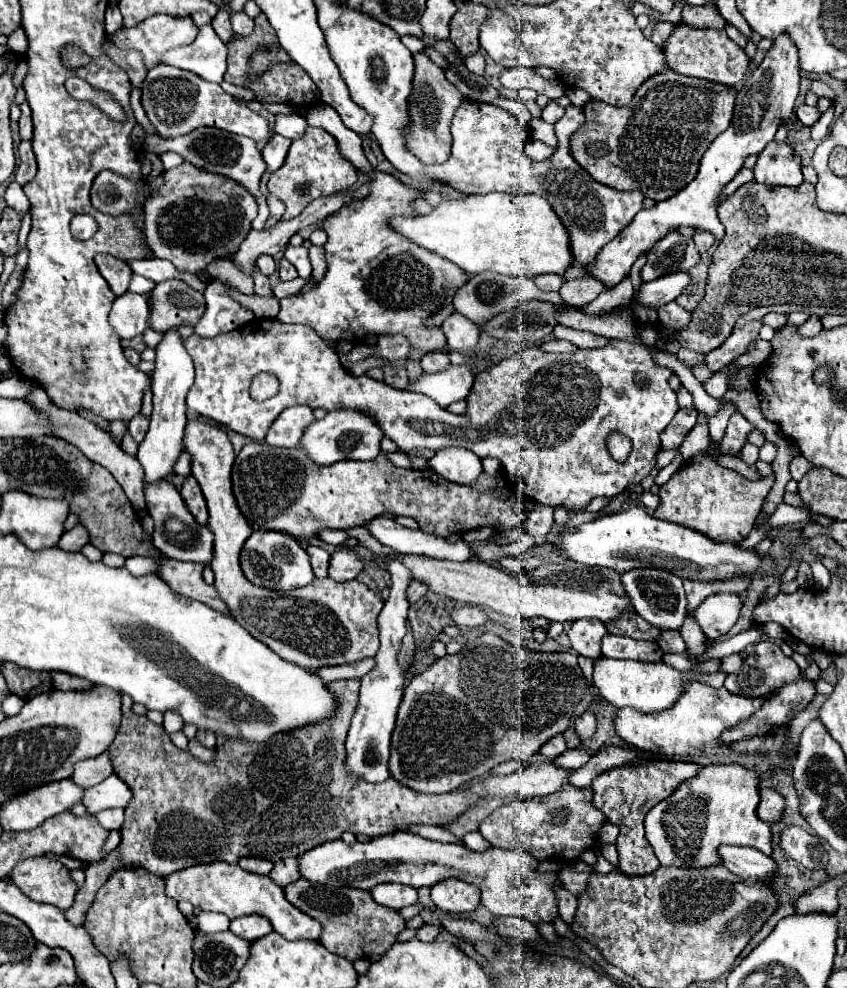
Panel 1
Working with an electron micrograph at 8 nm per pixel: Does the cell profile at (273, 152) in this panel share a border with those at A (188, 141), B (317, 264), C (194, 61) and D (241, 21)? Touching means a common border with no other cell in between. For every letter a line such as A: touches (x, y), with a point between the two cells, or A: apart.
A: touches (264, 161)
B: apart
C: apart
D: apart

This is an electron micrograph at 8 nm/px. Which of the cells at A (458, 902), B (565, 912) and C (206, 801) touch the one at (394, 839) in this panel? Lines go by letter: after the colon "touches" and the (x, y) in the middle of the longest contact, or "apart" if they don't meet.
A: touches (461, 880)
B: touches (557, 900)
C: touches (318, 845)

